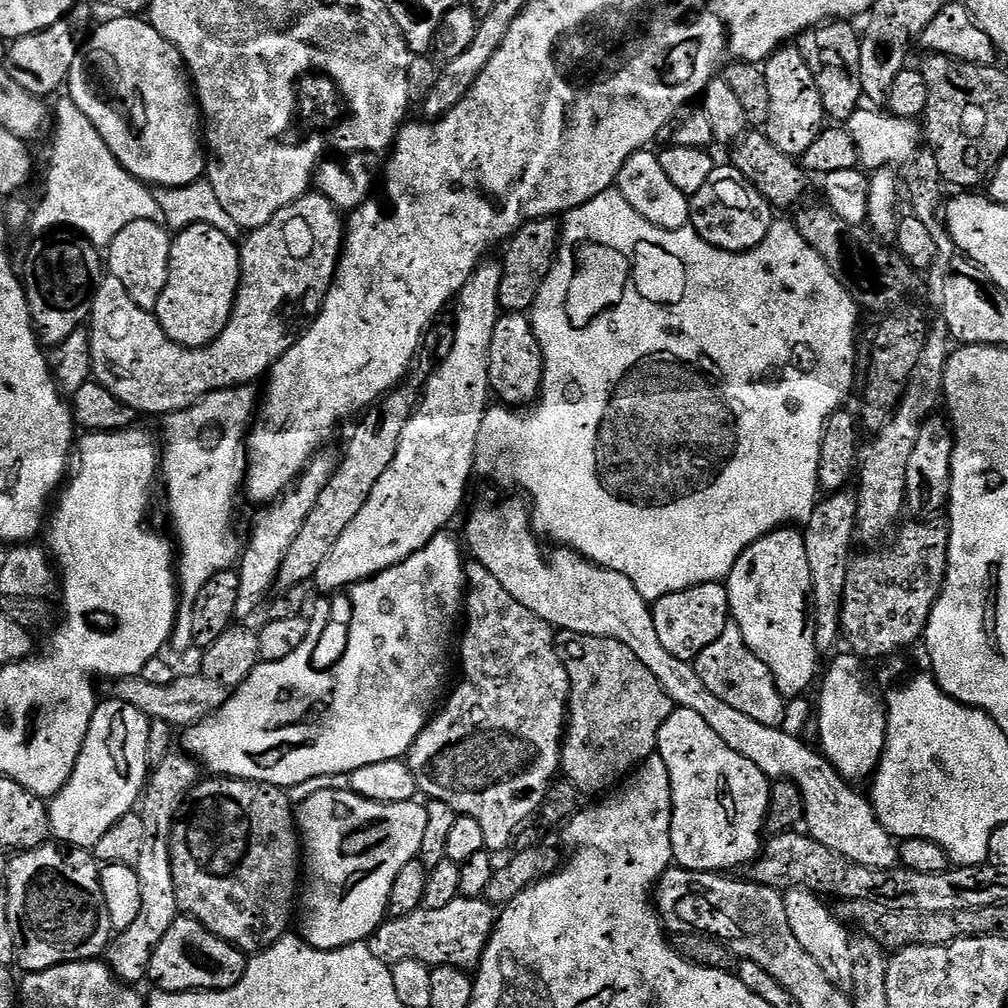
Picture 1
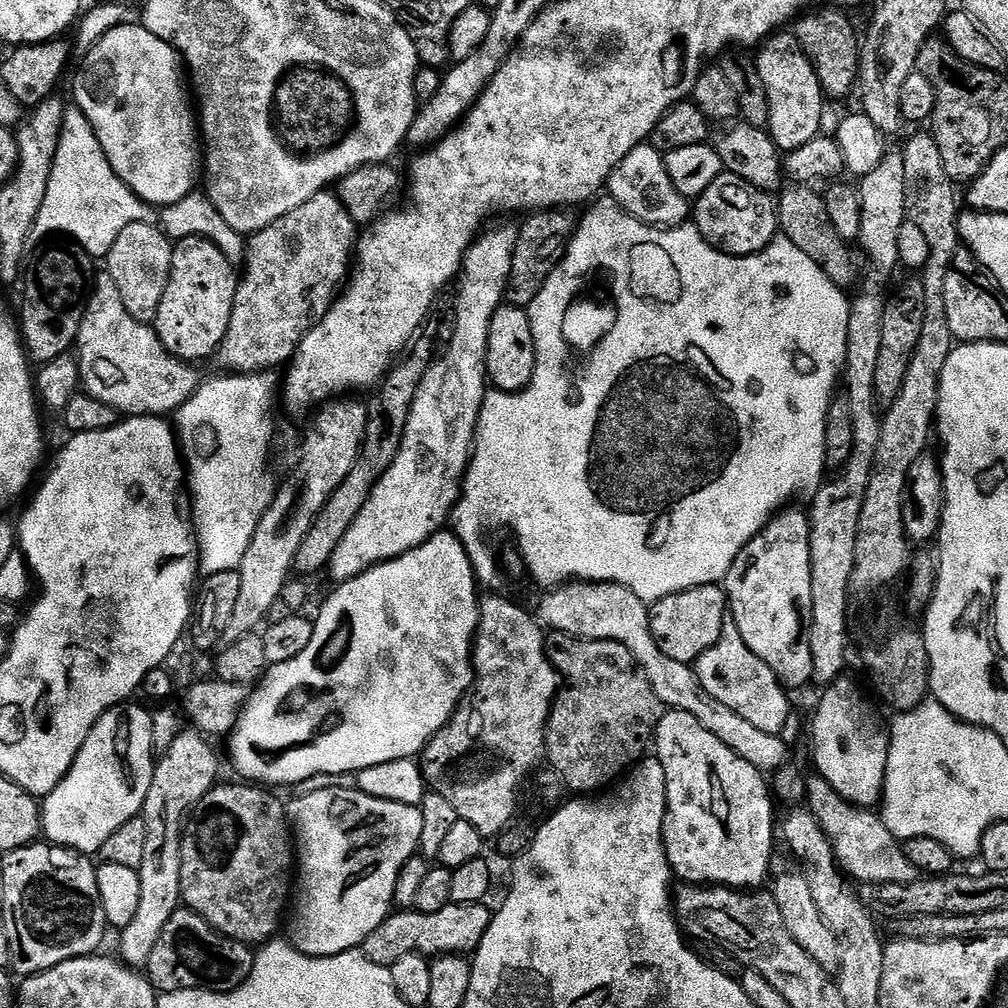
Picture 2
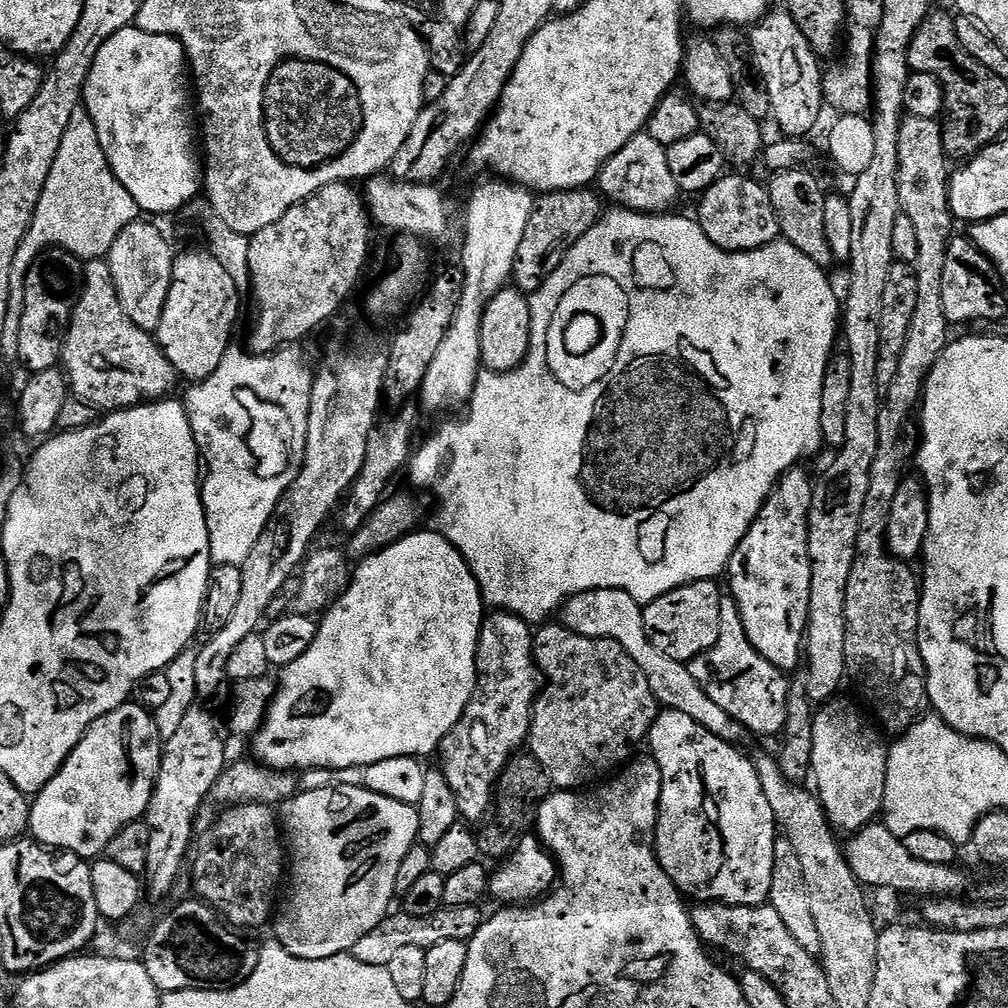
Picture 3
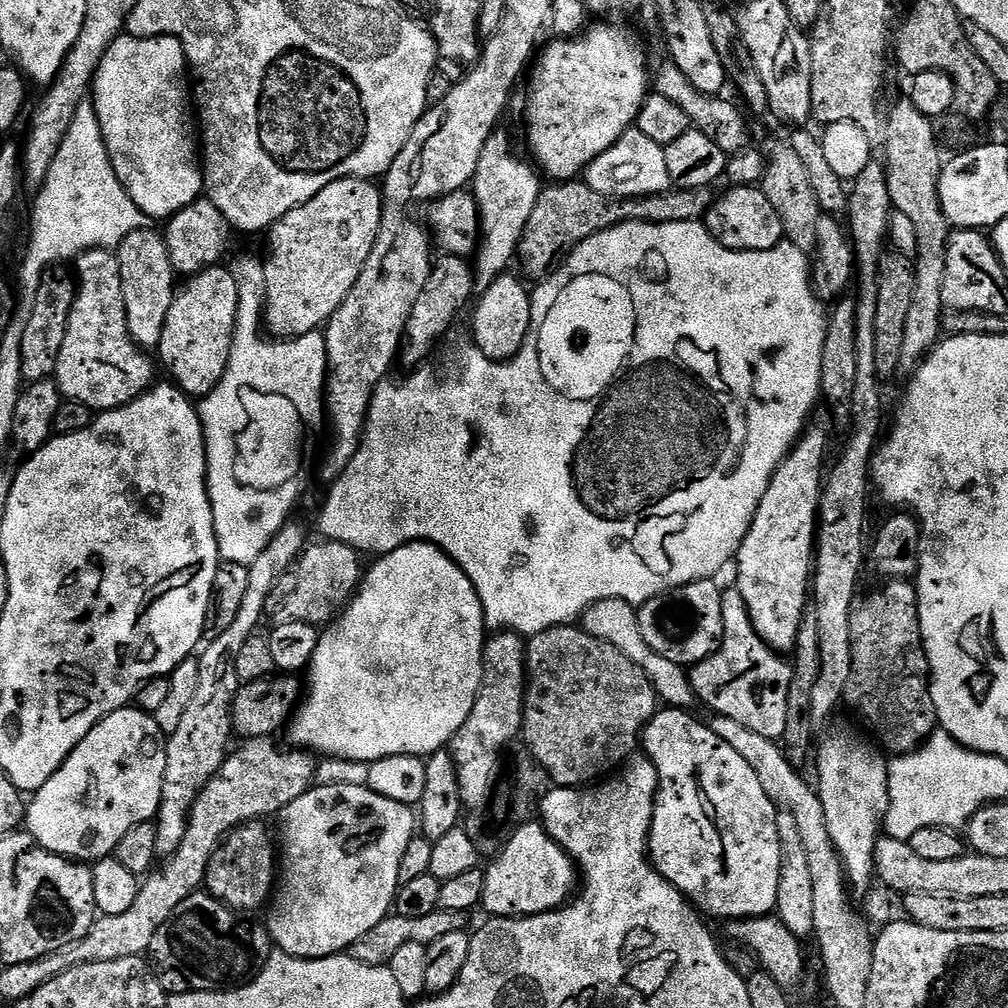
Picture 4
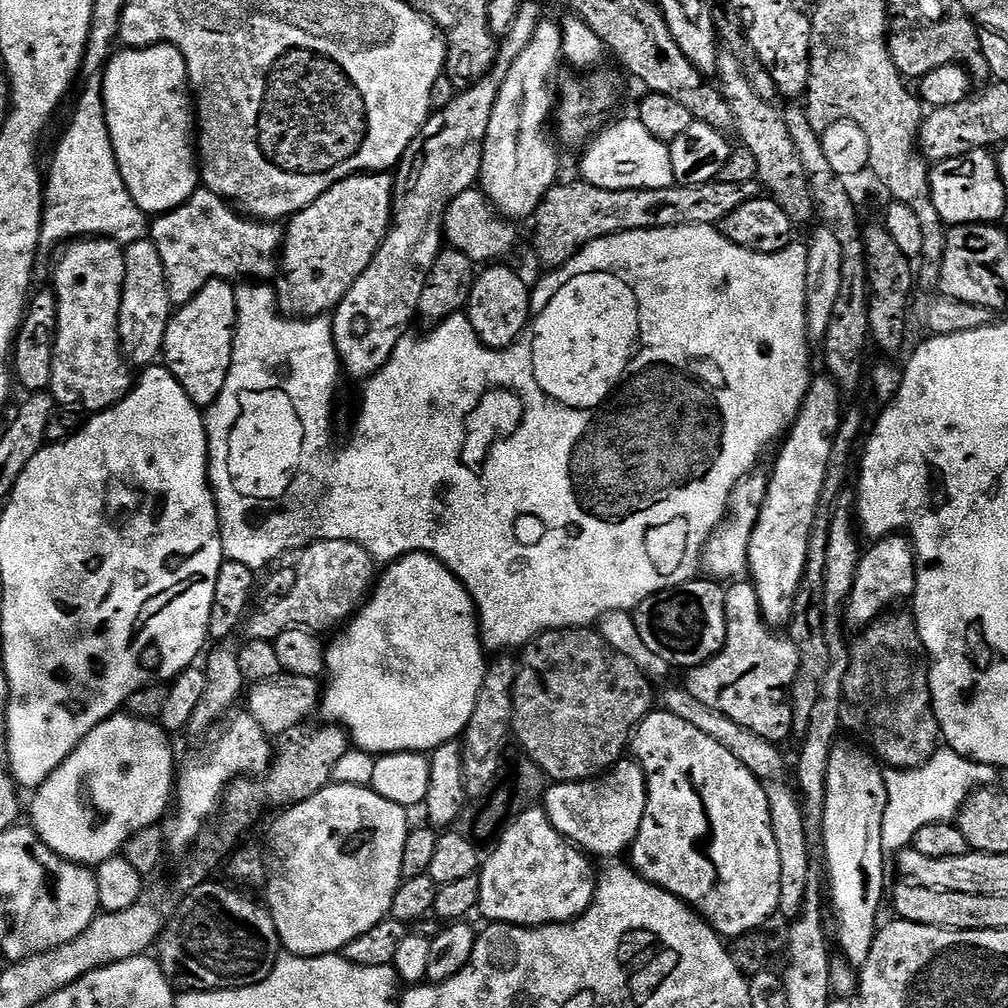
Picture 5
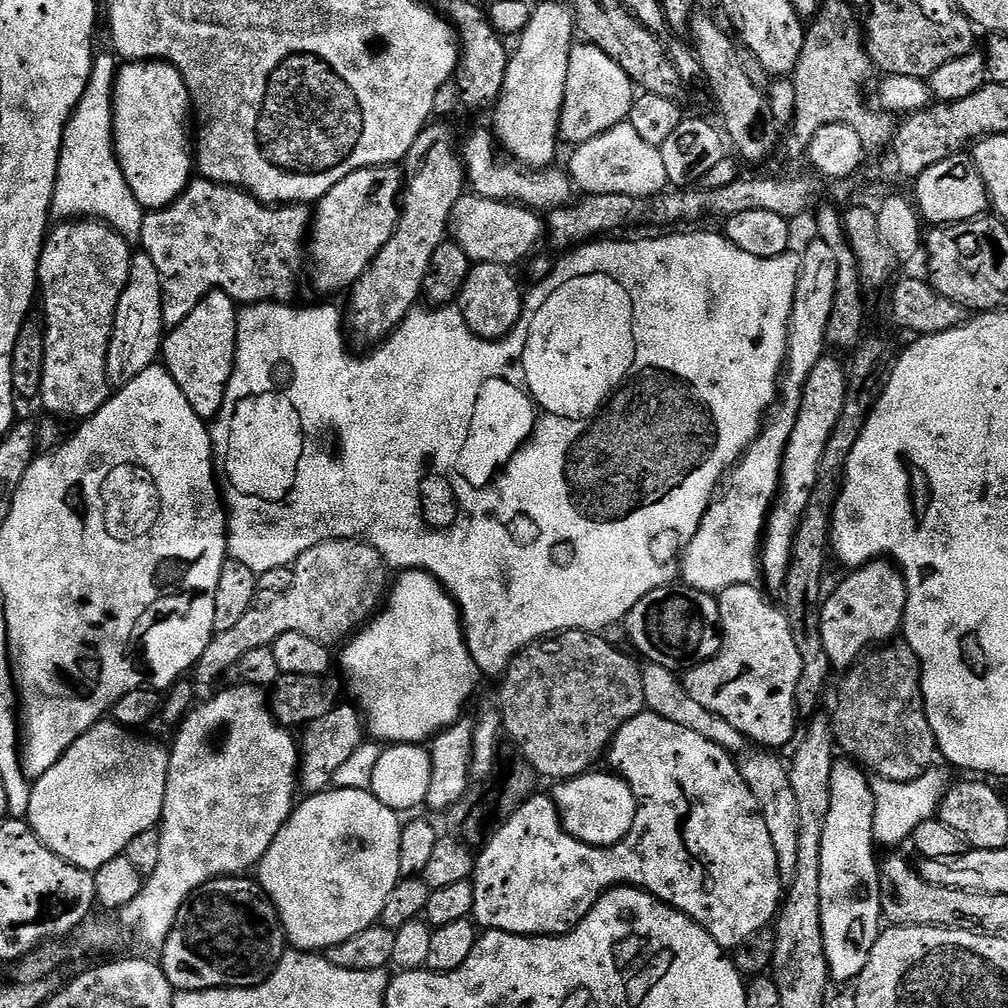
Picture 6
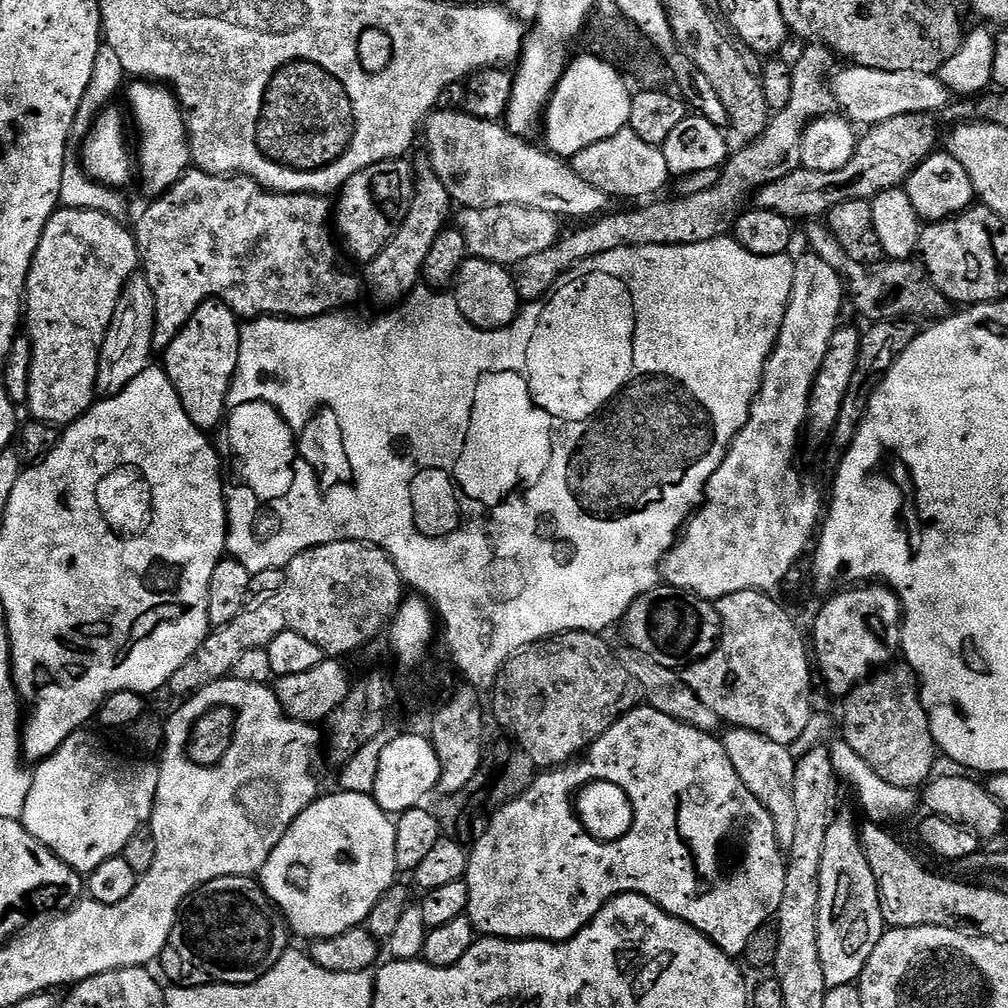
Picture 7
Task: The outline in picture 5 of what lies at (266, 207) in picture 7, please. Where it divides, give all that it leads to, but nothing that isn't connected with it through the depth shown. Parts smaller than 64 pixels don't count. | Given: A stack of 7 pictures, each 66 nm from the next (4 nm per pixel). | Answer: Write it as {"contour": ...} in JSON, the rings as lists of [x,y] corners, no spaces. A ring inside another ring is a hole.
{"contour":[[[198,190],[173,212],[157,215],[150,224],[150,239],[158,250],[158,258],[162,258],[168,293],[176,306],[190,302],[190,298],[194,298],[194,294],[198,294],[198,290],[202,290],[202,286],[211,280],[236,282],[247,278],[252,282],[271,281],[275,272],[277,275],[278,257],[282,252],[282,228],[279,223],[249,218],[228,201],[207,190]]]}

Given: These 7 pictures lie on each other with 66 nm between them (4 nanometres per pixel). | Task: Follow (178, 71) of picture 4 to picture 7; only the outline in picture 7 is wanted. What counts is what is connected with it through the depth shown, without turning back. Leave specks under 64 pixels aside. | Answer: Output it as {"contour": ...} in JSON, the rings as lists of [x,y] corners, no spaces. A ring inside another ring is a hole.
{"contour":[[[137,79],[127,85],[127,94],[128,104],[132,107],[132,116],[136,119],[136,128],[140,131],[138,174],[139,177],[141,174],[145,186],[153,192],[151,195],[159,198],[169,192],[184,177],[184,173],[193,167],[186,112],[180,107],[176,93],[171,87],[160,82]]]}

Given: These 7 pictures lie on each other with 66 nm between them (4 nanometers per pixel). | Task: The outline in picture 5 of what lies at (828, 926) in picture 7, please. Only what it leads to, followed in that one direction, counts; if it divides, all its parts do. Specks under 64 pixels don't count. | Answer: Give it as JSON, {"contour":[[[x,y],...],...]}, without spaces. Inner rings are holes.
{"contour":[[[837,742],[832,745],[832,753],[830,754],[830,760],[826,766],[826,800],[824,802],[824,826],[822,829],[822,845],[824,844],[824,860],[828,863],[828,876],[826,872],[826,892],[832,895],[832,912],[830,908],[830,916],[836,919],[836,938],[834,934],[834,940],[840,943],[840,948],[843,959],[847,963],[853,966],[863,966],[866,962],[866,958],[870,958],[870,946],[874,942],[876,933],[878,931],[878,923],[876,924],[876,915],[880,912],[880,899],[885,899],[886,888],[884,892],[884,859],[886,859],[886,853],[882,846],[882,818],[886,814],[886,788],[884,786],[884,772],[881,765],[878,763],[875,756],[871,751],[865,750],[863,747],[857,746],[855,743],[843,744],[843,742]]]}

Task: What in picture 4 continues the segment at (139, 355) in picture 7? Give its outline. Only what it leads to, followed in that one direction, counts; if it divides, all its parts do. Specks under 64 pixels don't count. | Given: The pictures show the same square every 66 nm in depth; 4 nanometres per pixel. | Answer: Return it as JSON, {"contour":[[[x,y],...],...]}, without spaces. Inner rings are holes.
{"contour":[[[151,227],[134,230],[115,249],[122,270],[122,298],[128,332],[141,350],[159,349],[162,326],[166,326],[166,314],[170,314],[174,289],[178,284],[177,273],[173,272],[164,248],[164,237],[159,231],[154,231]]]}

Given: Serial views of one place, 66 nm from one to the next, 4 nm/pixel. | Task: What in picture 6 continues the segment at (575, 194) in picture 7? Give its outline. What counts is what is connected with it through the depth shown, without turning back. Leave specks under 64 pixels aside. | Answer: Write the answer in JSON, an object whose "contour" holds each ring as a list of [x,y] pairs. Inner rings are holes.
{"contour":[[[487,127],[484,128],[470,133],[465,140],[462,140],[466,184],[475,195],[491,200],[506,200],[523,204],[533,210],[541,210],[540,208],[551,210],[560,208],[563,204],[572,203],[574,185],[567,171],[529,170],[511,159],[505,158],[498,151],[498,141],[495,135]]]}

